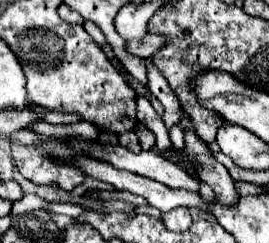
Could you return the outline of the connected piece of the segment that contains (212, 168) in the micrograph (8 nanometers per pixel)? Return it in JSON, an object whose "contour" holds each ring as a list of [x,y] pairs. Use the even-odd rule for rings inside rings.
{"contour":[[[185,131],[185,151],[191,153],[193,157],[197,155],[197,161],[201,163],[201,171],[199,171],[199,179],[205,181],[213,191],[215,191],[215,199],[221,205],[237,205],[239,201],[239,191],[235,189],[235,181],[231,179],[229,171],[217,163],[209,149],[205,147],[205,143],[201,139],[197,139],[193,133]]]}

